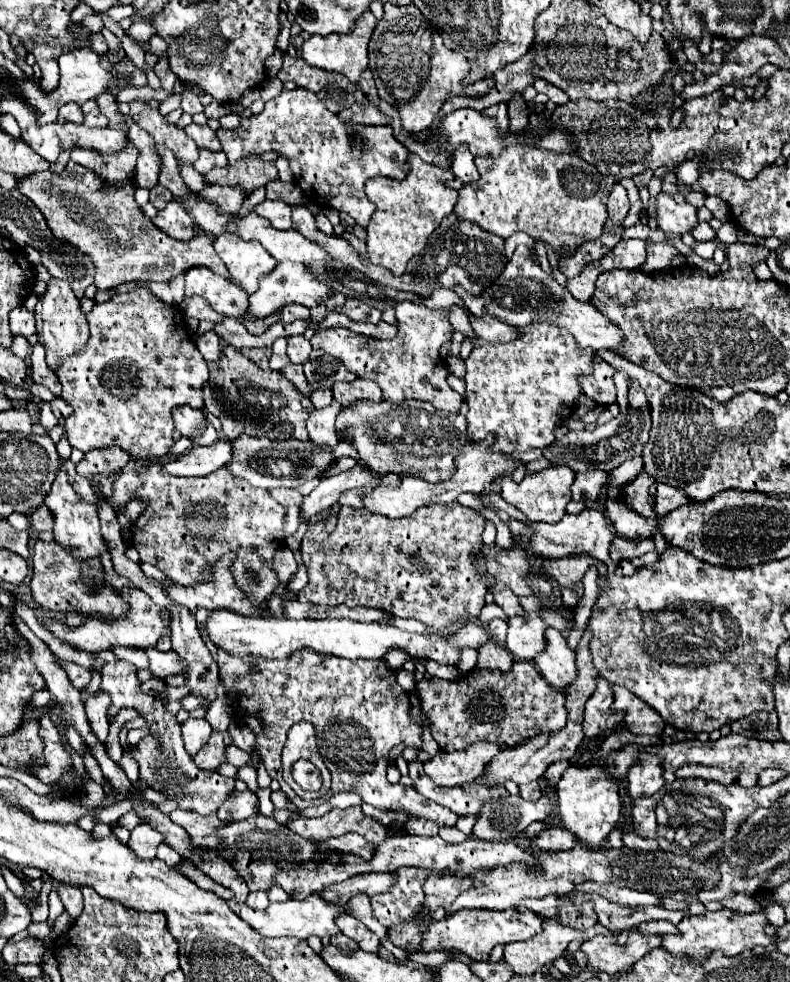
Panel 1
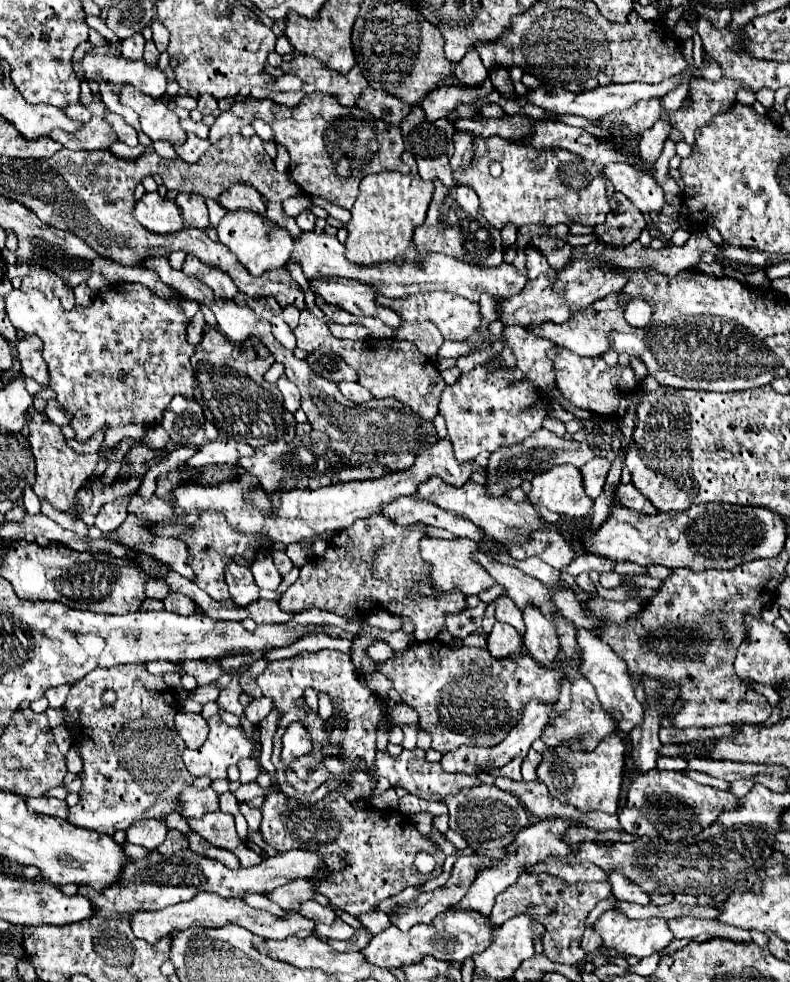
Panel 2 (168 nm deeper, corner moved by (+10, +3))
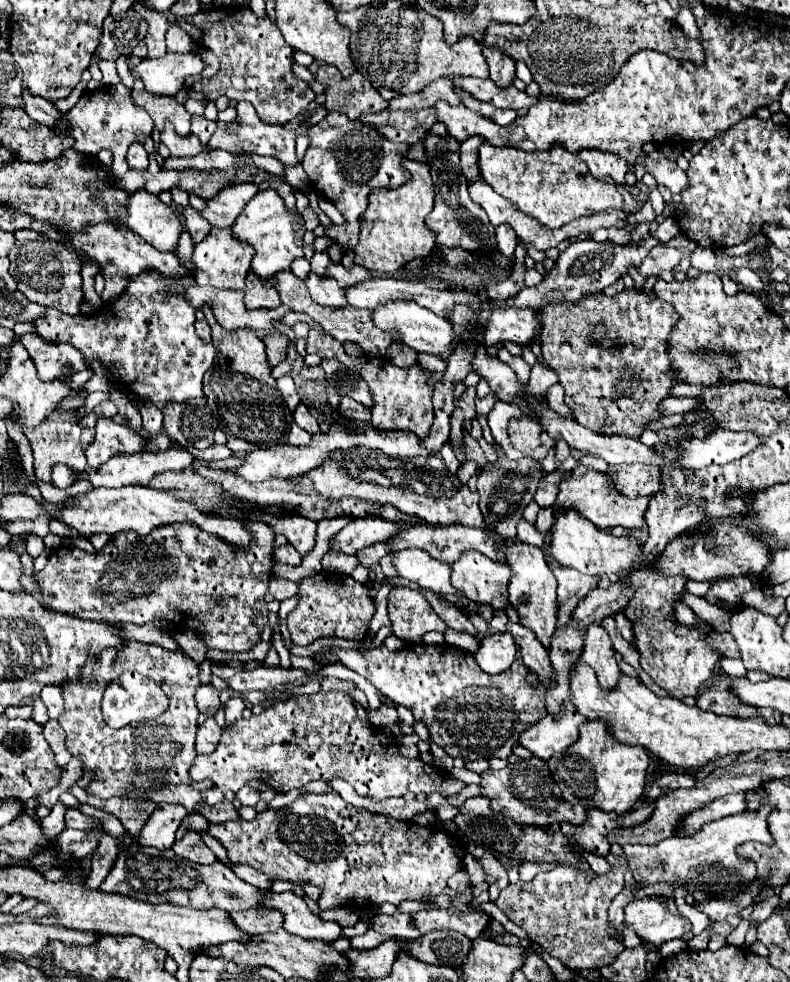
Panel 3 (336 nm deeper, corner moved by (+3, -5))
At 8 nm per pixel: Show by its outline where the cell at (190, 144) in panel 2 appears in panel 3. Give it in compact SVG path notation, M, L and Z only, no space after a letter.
M169 124L161 132L161 142L171 150L171 156L195 156L205 150L205 146L195 138L195 134L189 136L179 136Z

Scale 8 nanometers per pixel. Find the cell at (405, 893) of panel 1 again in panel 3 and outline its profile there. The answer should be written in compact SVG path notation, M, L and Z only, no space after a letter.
M337 792L325 794L301 794L293 804L281 810L265 810L255 820L245 822L243 818L227 820L221 824L209 824L205 830L219 840L233 864L249 864L263 874L291 884L311 884L323 892L323 910L333 906L367 906L367 904L401 904L403 900L421 900L425 894L441 894L447 888L447 880L463 868L463 842L457 836L441 830L419 826L411 820L395 820L381 814L347 804Z

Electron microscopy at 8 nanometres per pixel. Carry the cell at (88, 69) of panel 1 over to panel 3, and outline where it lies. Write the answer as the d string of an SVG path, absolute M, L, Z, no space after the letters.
M167 52L161 58L145 58L137 66L137 72L151 94L175 96L177 90L185 84L185 80L189 76L201 74L203 68L205 64L199 54Z

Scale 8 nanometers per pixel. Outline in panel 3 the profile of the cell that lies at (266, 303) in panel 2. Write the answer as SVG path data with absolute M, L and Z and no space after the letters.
M249 272L245 278L245 306L247 310L253 308L277 308L281 304L277 288L267 288L259 280L255 272Z

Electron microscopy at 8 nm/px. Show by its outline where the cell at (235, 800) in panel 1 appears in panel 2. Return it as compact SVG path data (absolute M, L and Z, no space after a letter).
M190 786L188 790L184 790L184 798L180 798L180 800L184 802L184 810L182 810L184 818L202 818L208 812L220 810L218 794L212 788L194 790Z

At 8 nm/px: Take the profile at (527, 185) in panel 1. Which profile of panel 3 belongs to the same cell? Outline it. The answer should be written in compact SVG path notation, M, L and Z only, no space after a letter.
M483 142L479 166L483 180L497 194L511 200L519 210L531 214L547 228L561 228L579 216L623 206L623 196L617 192L615 182L591 178L587 166L559 144L545 152L525 152L515 148L495 148L489 142Z

